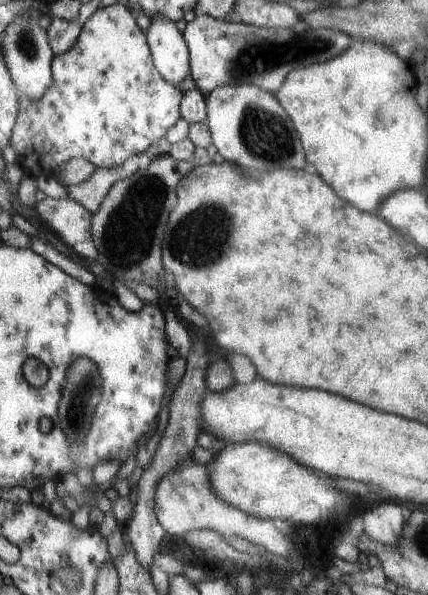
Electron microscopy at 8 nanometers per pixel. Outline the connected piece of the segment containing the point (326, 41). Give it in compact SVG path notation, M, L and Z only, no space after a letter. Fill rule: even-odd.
M196 16L182 32L188 51L190 77L203 95L218 86L254 84L267 91L277 91L293 69L319 64L348 49L353 39L330 28L306 28L301 33L287 29L259 28L250 24L230 23L212 16ZM276 39L286 39L276 43Z

